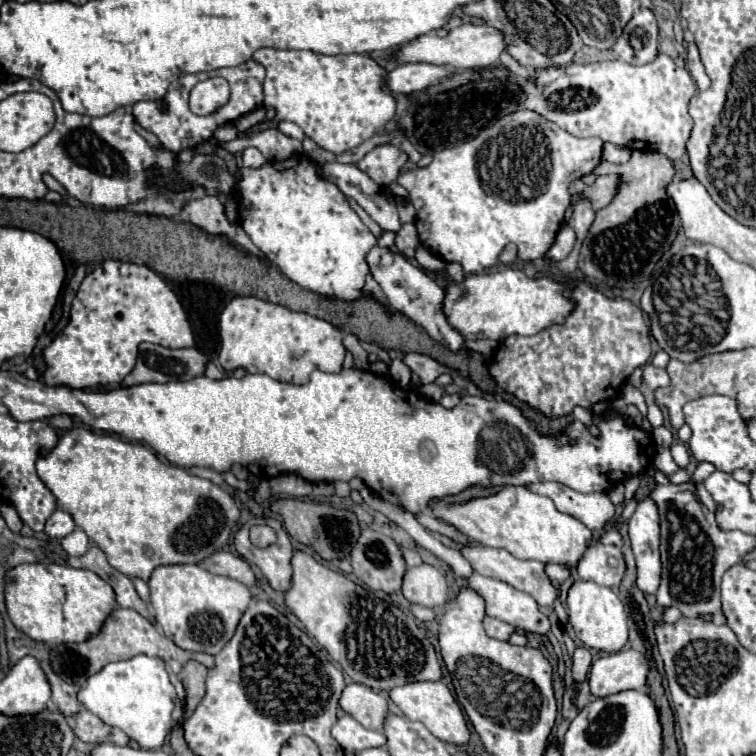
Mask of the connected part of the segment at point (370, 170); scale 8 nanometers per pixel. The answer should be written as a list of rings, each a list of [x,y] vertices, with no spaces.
[[[376,146],[356,166],[362,172],[366,172],[372,180],[376,180],[380,186],[388,186],[396,182],[400,168],[406,164],[406,160],[408,156],[394,146]]]

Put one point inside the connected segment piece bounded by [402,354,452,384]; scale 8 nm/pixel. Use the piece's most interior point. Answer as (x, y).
(426, 368)

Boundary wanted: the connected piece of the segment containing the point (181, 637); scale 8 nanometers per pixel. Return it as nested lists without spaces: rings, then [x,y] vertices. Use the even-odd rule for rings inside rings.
[[[198,564],[158,566],[150,580],[150,602],[156,608],[156,624],[180,648],[216,656],[234,636],[234,630],[250,604],[250,590],[238,580],[214,576]]]

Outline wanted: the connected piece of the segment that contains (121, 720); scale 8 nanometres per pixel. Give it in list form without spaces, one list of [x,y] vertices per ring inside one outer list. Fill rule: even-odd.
[[[138,654],[130,660],[106,664],[100,672],[90,676],[78,692],[80,704],[84,704],[92,714],[100,716],[100,720],[104,720],[106,724],[120,728],[128,738],[132,738],[134,742],[138,742],[142,748],[148,748],[148,750],[160,748],[164,744],[164,740],[168,738],[168,734],[172,730],[172,716],[170,714],[174,710],[174,698],[176,698],[176,690],[170,684],[164,662],[160,658],[144,656],[144,654]]]

